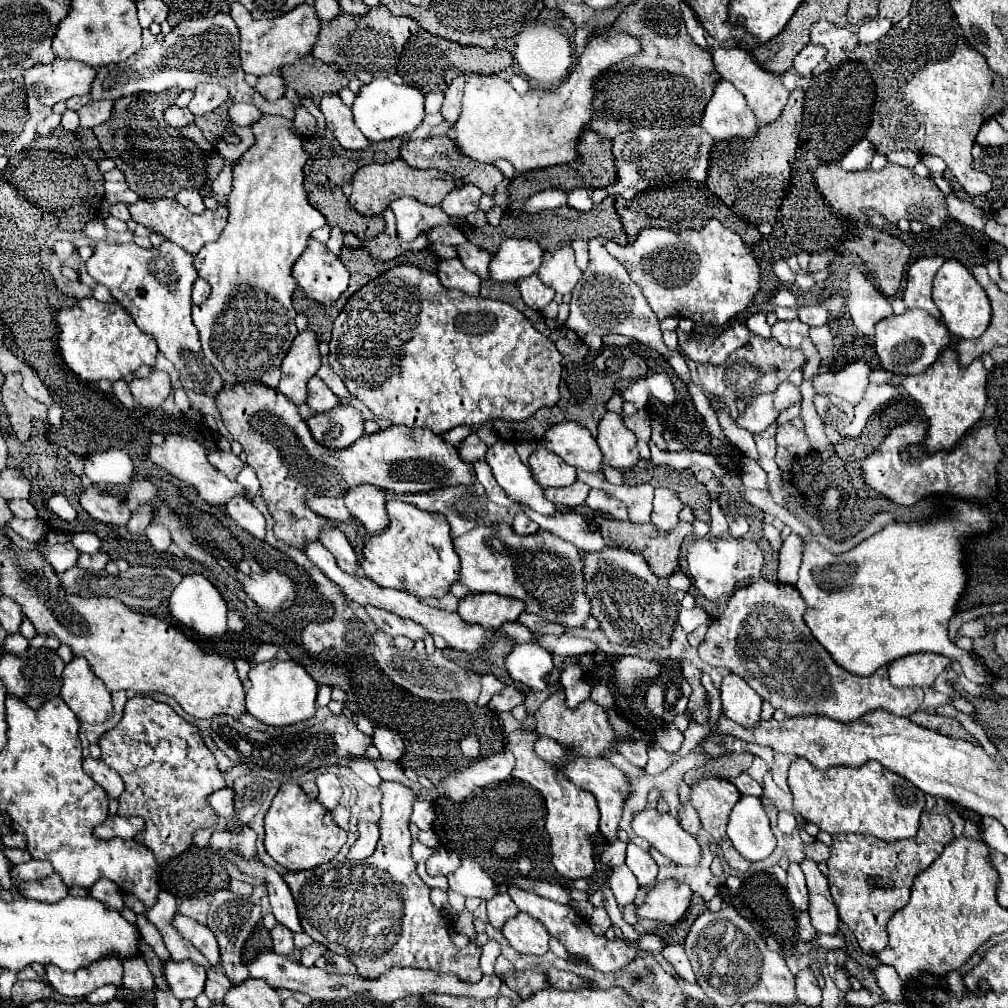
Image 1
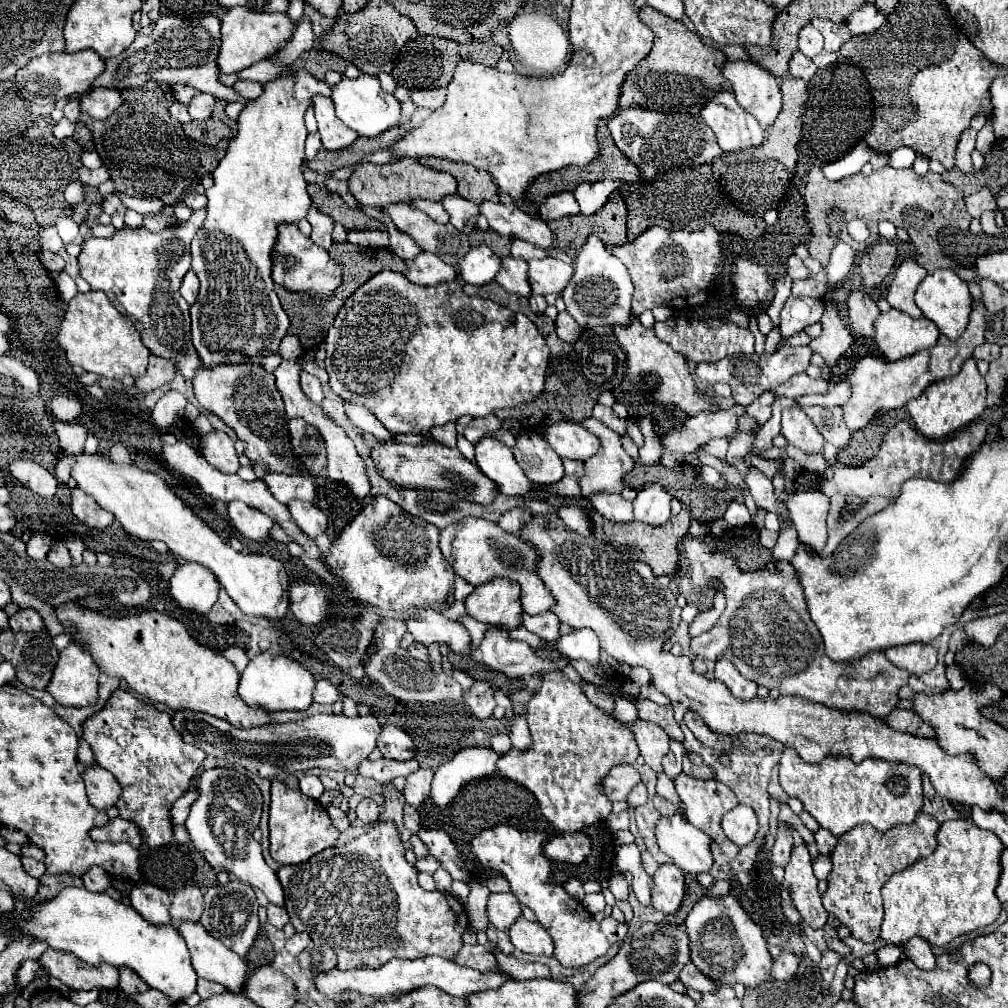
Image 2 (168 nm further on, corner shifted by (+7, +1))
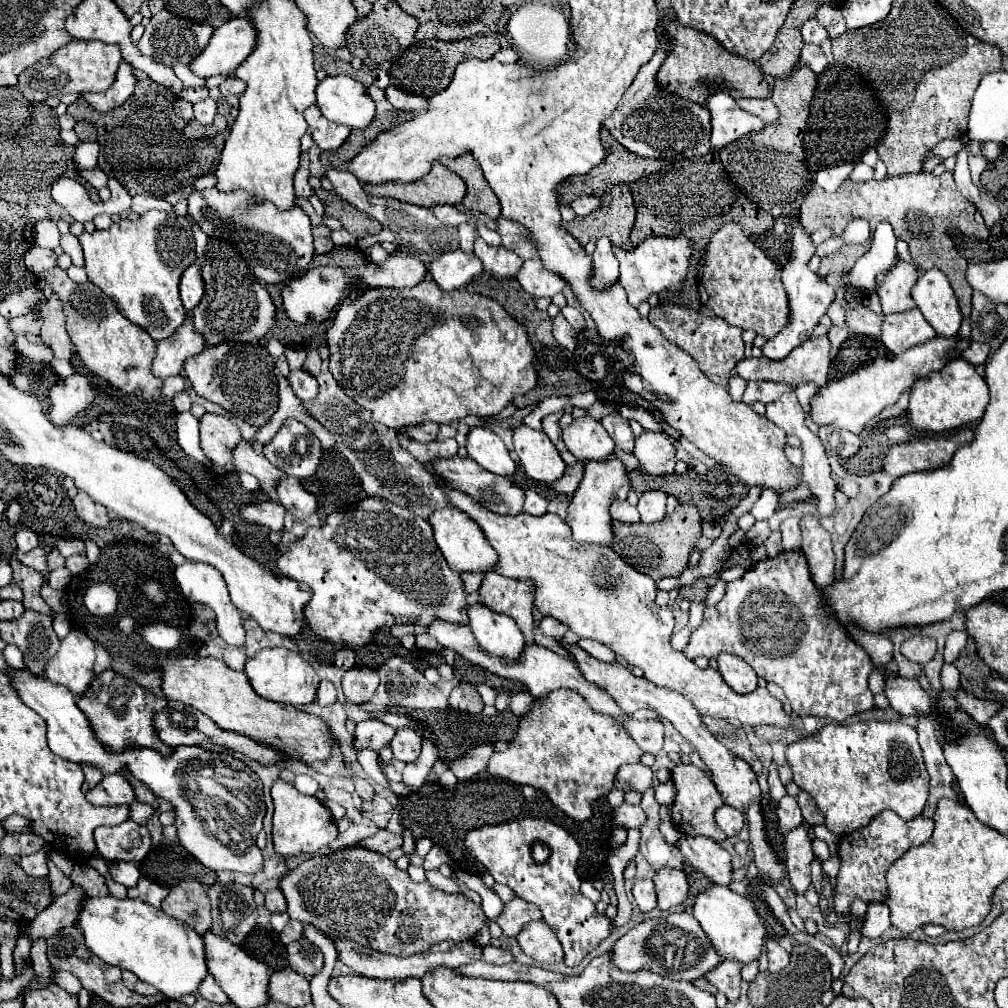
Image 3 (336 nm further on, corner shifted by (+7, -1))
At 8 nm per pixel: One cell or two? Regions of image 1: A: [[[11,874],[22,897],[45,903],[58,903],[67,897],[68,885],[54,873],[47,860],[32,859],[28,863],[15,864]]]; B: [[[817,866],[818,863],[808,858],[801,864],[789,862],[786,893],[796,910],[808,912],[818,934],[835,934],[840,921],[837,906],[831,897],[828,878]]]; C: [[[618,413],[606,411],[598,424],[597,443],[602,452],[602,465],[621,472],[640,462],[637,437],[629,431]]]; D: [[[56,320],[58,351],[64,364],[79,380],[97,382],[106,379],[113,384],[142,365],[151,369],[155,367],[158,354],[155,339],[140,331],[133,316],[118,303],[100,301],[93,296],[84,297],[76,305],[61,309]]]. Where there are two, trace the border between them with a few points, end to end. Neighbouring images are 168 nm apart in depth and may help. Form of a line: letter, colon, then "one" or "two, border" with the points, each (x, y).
A: two, border (53, 873), (41, 879), (17, 882)
B: two, border (800, 864), (799, 866), (806, 884), (808, 911)
C: one
D: one

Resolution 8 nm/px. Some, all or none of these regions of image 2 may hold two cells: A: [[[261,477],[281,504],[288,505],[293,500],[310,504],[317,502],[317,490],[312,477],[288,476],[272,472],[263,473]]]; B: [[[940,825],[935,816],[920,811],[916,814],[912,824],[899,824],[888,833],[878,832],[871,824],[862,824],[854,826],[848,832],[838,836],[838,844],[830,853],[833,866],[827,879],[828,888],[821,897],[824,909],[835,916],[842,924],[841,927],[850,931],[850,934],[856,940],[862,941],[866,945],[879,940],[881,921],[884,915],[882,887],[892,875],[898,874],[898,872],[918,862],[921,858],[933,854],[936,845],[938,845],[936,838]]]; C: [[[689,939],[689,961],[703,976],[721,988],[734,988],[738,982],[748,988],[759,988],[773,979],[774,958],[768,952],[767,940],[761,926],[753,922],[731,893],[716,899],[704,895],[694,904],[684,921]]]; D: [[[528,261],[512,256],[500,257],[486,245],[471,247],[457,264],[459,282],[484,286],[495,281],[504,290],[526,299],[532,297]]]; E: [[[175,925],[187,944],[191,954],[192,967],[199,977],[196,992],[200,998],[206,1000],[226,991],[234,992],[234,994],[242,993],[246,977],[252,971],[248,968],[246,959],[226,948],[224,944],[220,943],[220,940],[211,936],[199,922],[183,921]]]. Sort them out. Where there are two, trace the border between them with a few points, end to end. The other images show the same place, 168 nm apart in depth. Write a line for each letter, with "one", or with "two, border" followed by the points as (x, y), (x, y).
A: one
B: one
C: one
D: two, border (502, 257), (501, 267), (495, 274), (494, 280)
E: two, border (199, 978), (203, 977), (218, 981), (227, 990)

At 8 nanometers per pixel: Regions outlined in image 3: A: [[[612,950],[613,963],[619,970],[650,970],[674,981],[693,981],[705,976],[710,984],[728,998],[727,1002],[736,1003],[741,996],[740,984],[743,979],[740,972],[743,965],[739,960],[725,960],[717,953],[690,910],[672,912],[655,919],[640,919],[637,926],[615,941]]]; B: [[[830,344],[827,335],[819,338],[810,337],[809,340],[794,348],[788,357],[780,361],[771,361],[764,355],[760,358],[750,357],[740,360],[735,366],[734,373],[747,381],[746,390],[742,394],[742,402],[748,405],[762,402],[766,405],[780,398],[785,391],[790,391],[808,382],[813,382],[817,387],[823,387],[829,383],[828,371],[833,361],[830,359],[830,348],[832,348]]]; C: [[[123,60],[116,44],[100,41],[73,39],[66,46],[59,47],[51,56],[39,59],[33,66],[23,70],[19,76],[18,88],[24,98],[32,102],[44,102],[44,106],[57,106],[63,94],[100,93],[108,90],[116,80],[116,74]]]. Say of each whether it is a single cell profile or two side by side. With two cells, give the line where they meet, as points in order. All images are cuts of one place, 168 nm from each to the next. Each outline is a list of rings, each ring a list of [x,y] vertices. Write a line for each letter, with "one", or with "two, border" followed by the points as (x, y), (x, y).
A: two, border (725, 960), (714, 968), (704, 975)
B: two, border (747, 381), (751, 379), (778, 381), (793, 388)
C: one

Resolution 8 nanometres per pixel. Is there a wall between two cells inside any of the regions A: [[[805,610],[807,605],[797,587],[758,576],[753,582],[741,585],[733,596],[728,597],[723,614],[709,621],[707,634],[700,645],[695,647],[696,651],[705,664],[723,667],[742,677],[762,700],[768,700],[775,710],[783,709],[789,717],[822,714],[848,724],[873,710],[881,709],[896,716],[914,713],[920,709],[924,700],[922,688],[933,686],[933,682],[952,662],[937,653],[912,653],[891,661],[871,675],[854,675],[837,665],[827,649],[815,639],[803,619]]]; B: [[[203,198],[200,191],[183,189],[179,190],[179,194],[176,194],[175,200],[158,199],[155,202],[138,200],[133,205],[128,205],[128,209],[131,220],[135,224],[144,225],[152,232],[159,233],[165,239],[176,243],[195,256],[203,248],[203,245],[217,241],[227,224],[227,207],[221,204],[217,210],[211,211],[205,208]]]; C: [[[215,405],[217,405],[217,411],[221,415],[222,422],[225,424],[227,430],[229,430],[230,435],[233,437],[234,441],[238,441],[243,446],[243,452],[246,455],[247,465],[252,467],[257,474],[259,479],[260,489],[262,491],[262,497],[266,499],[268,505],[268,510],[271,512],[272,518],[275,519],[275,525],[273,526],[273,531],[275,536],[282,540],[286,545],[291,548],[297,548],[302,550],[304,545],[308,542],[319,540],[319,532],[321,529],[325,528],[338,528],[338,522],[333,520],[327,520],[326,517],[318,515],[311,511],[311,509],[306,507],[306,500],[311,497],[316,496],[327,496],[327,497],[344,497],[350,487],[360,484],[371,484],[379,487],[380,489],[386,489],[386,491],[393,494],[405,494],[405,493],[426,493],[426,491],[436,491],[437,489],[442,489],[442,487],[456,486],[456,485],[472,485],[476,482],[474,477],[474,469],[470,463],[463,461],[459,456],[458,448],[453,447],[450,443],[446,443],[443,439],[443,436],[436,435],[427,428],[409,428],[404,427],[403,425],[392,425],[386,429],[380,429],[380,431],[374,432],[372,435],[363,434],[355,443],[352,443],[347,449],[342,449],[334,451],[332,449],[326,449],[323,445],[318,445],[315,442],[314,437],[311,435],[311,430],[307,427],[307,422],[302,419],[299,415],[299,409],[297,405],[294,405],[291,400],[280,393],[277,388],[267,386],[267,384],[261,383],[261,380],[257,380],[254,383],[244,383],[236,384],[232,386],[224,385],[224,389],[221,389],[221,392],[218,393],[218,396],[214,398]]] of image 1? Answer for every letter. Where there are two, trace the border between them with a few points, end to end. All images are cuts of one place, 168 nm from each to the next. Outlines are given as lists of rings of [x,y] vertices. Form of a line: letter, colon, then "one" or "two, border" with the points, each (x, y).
A: two, border (886, 666), (888, 679), (895, 686), (906, 687), (916, 685), (922, 687)
B: two, border (176, 199), (192, 212), (200, 213), (206, 208)
C: one

